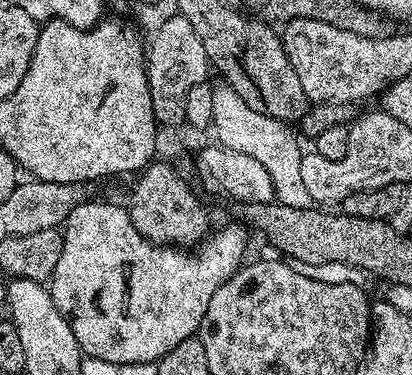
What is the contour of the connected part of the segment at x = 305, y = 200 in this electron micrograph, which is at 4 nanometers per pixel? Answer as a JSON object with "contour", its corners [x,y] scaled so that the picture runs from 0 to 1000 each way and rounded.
{"contour":[[[534,221],[517,251],[517,333],[519,371],[556,400],[575,400],[575,411],[604,411],[643,443],[653,475],[663,475],[667,533],[692,549],[752,555],[760,539],[750,528],[750,507],[740,507],[740,485],[731,485],[731,432],[740,413],[726,397],[709,344],[682,328],[672,315],[653,315],[653,304],[631,304],[614,283],[595,283],[595,261],[575,251],[549,221]]]}

